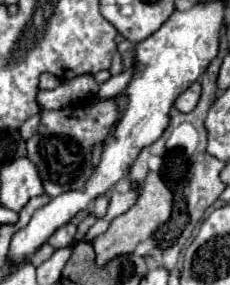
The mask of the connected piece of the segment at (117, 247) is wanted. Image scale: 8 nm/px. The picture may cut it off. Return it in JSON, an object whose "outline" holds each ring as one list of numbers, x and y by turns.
{"outline":[[150,171,148,177,146,177,146,181,144,181,144,187,142,187,142,193,140,193,136,205,130,207,124,215,112,219,108,231,102,233,102,235,98,235,92,241,98,265,104,265,104,263,108,263,110,259,114,259,118,255,132,253,138,243,146,241,162,223,166,223,170,219,170,213,172,213,172,191,166,187,166,183,160,179,158,173]]}

